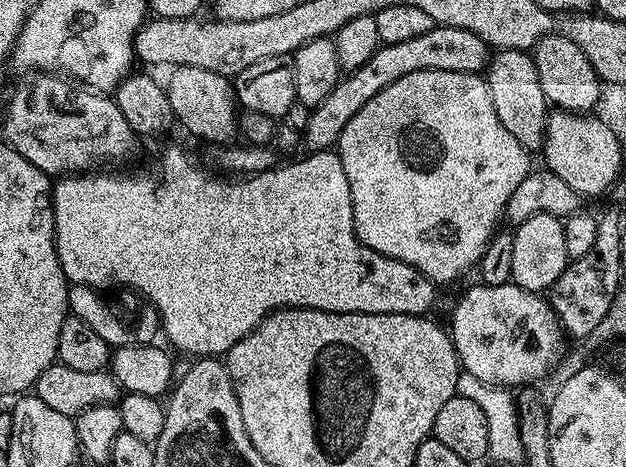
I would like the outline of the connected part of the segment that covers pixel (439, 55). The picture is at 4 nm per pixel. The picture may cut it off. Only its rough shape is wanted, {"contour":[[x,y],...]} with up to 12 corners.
{"contour":[[435,25],[380,44],[310,110],[304,150],[322,153],[389,83],[413,71],[479,73],[489,47]]}

